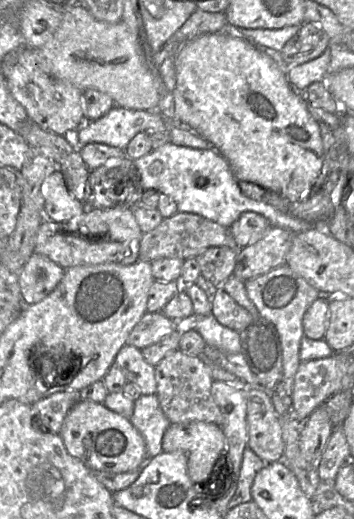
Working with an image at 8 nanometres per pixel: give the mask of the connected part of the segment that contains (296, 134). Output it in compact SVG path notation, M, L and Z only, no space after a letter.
M227 24L219 32L196 37L180 49L175 59L176 85L172 91L174 118L178 124L172 125L177 125L180 129L188 130L195 136L207 141L215 151L227 160L238 181L257 184L264 189L280 194L290 202L298 202L308 196L322 168L324 154L319 125L308 111L305 92L299 91L290 81L289 67L282 59L280 51L255 43L241 34L240 29L243 28Z

